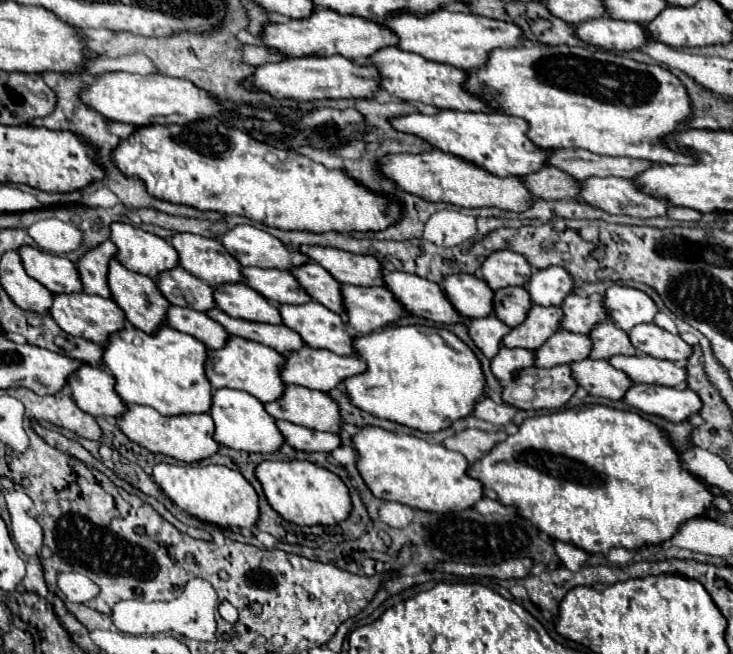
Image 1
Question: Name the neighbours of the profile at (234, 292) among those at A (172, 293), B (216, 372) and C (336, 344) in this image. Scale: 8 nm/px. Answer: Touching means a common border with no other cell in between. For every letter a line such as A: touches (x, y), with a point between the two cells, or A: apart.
A: touches (214, 298)
B: apart
C: touches (279, 313)

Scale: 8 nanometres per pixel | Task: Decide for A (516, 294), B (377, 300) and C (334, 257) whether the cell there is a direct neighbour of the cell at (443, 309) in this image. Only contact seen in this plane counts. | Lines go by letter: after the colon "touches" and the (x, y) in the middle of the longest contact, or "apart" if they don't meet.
A: apart
B: touches (394, 297)
C: touches (382, 280)

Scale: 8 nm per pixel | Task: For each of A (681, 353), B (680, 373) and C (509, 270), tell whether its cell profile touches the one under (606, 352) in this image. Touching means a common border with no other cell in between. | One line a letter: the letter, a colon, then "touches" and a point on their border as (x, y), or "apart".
A: touches (631, 343)
B: touches (624, 355)
C: apart

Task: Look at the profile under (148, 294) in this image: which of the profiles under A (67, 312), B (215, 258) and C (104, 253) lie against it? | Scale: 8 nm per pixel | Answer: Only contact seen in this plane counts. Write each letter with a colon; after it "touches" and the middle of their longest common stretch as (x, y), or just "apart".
A: touches (121, 310)
B: apart
C: touches (107, 279)

